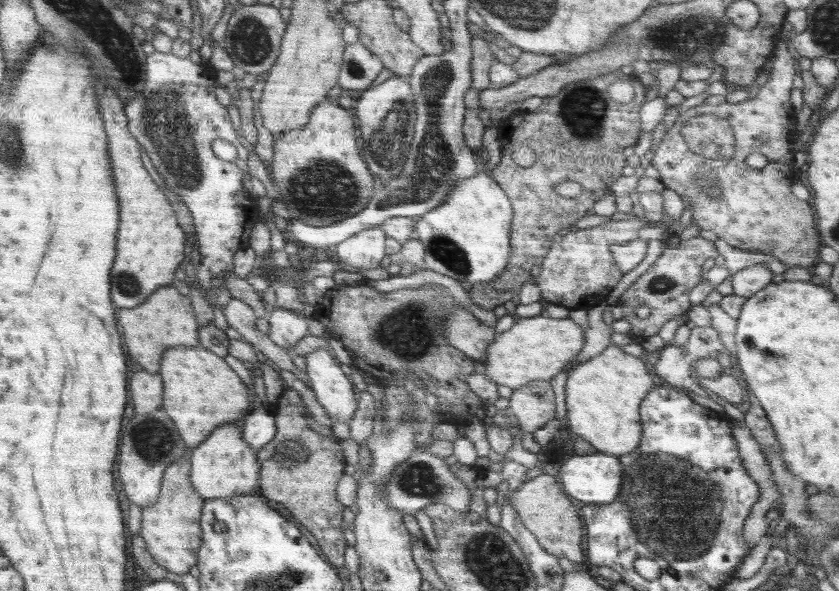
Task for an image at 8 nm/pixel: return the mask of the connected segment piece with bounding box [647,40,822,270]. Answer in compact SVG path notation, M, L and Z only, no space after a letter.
M779 40L772 54L772 73L764 86L758 88L758 96L753 100L747 99L739 104L722 104L722 119L726 119L728 124L735 131L736 150L731 160L726 162L712 160L698 155L688 149L685 138L680 130L682 126L700 114L708 112L718 112L718 108L710 108L704 102L700 106L690 108L677 116L675 122L669 126L661 139L656 151L649 154L647 159L660 174L660 182L677 192L686 201L691 201L694 205L693 220L701 230L711 230L724 240L728 246L745 251L760 251L778 258L787 268L806 267L812 270L819 262L819 249L822 248L821 238L818 236L817 219L814 210L808 201L796 198L791 191L791 184L799 177L793 165L794 154L797 149L796 110L790 103L790 96L793 88L794 76L798 73L795 68L795 60L788 51L787 44Z

